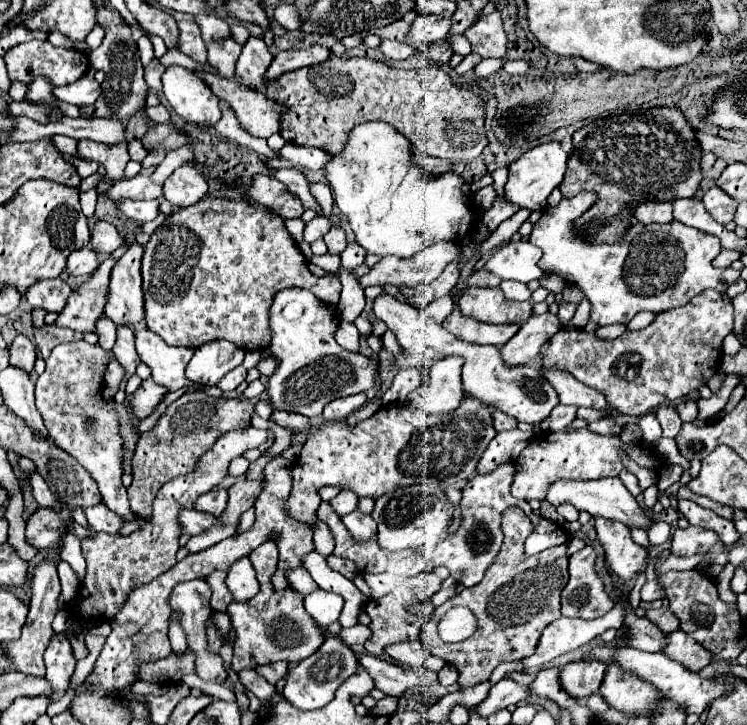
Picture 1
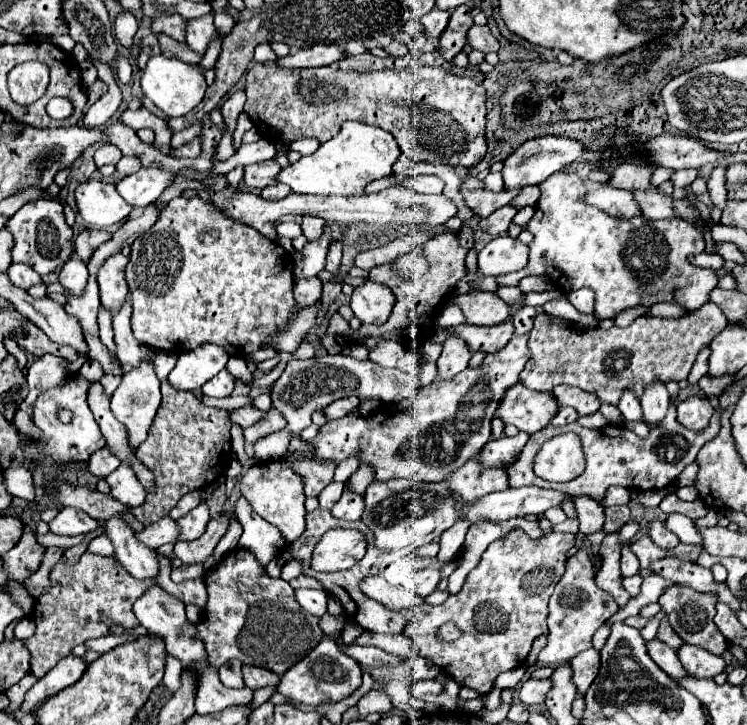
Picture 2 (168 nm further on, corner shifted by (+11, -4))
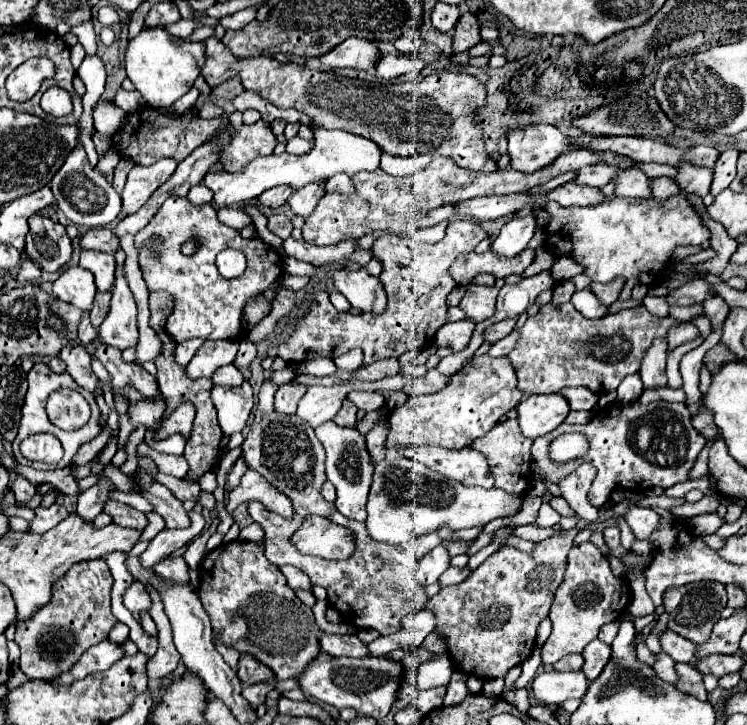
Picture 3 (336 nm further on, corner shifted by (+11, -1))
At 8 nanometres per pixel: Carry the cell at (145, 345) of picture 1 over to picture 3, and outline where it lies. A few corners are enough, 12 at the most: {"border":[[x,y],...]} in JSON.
{"border":[[122,266],[100,338],[118,350],[138,340],[136,302]]}

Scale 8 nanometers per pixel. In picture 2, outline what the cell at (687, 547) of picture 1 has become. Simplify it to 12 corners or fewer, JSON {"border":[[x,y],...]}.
{"border":[[662,521],[650,525],[650,537],[662,549],[674,549],[680,539]]}

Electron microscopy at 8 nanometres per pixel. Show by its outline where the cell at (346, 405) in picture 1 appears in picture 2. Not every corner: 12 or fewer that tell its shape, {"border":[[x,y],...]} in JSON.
{"border":[[344,397],[322,409],[328,421],[348,415],[360,399]]}

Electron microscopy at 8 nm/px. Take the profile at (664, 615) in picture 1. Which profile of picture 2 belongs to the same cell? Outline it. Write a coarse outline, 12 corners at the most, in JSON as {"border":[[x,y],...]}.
{"border":[[666,617],[660,619],[660,641],[678,649],[684,641],[674,633]]}

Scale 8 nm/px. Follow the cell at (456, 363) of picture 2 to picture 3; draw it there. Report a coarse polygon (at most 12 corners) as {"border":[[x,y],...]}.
{"border":[[468,318],[444,324],[436,334],[438,346],[460,352],[474,332]]}

